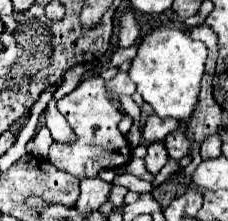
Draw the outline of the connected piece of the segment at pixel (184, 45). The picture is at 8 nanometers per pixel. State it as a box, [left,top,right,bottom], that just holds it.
[128,26,206,122]

